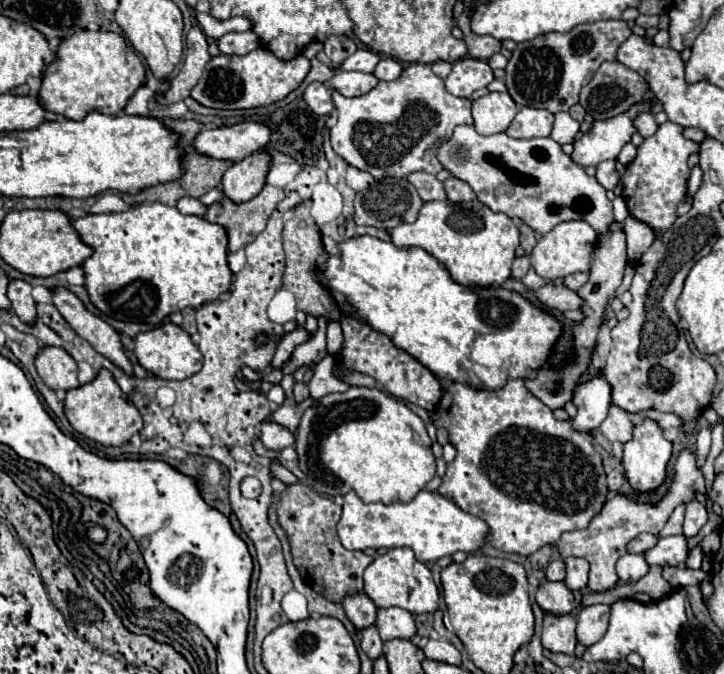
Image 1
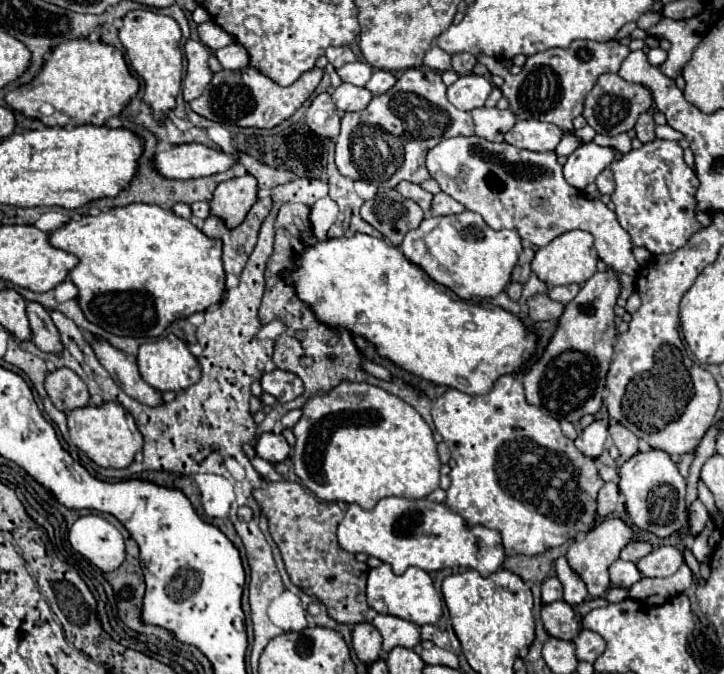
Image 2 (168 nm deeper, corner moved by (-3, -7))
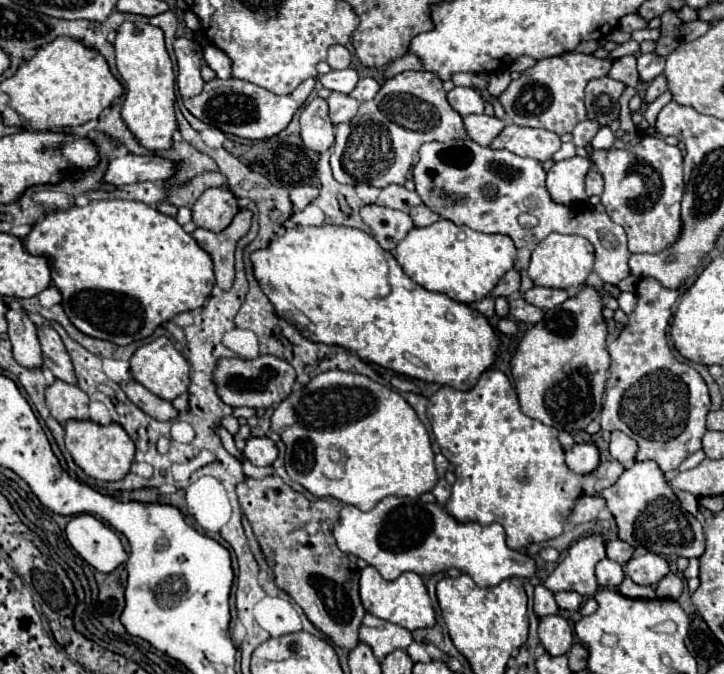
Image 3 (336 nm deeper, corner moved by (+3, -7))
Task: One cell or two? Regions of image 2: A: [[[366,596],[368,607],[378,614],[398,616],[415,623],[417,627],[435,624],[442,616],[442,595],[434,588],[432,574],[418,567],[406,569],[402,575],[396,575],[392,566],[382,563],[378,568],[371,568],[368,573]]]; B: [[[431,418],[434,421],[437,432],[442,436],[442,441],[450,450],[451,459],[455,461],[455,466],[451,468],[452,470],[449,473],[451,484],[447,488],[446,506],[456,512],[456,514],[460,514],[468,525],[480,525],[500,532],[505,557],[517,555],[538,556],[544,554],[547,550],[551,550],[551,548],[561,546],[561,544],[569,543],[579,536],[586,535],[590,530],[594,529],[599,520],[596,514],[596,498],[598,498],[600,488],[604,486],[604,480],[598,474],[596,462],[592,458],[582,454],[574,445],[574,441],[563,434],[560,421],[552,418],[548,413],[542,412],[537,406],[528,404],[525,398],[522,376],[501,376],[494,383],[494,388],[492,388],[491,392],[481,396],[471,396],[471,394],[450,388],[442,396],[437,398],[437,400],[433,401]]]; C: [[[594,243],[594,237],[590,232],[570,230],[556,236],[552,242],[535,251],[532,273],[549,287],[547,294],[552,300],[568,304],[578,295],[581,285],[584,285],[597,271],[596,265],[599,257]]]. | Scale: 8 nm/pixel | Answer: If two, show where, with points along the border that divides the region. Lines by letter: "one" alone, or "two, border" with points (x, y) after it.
A: one
B: one
C: two, border (580, 285), (573, 282), (549, 287)

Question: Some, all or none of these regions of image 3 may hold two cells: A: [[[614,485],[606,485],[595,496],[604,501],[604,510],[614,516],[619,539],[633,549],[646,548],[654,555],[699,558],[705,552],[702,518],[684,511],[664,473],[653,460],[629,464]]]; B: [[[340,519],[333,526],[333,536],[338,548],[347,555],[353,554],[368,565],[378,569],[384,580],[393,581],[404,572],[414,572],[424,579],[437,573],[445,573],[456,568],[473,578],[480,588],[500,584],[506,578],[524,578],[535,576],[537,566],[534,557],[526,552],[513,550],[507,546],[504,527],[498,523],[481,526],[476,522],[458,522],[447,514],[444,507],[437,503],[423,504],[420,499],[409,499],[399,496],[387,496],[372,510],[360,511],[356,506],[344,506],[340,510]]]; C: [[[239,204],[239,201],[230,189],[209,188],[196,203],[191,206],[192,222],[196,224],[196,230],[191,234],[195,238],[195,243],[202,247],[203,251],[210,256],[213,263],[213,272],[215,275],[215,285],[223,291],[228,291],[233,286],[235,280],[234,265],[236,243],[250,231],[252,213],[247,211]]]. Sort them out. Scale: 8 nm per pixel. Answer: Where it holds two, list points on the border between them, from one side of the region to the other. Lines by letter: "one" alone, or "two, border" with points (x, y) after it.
A: one
B: one
C: two, border (240, 206), (235, 216), (220, 231), (211, 231), (204, 227), (197, 228)

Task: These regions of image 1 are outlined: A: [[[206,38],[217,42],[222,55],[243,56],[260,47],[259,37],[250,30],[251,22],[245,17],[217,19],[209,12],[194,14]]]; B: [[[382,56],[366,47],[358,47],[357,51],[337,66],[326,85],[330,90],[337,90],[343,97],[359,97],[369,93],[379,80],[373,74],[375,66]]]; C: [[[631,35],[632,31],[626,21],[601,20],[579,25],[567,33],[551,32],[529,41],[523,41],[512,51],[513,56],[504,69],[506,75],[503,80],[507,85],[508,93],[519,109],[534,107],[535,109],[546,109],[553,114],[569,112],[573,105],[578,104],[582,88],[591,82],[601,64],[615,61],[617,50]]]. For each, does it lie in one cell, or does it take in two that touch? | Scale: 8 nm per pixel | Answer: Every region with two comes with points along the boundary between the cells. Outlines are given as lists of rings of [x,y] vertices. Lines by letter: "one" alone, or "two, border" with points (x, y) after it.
A: two, border (249, 30), (227, 32), (216, 41)
B: two, border (337, 69), (358, 70), (371, 74)
C: one

